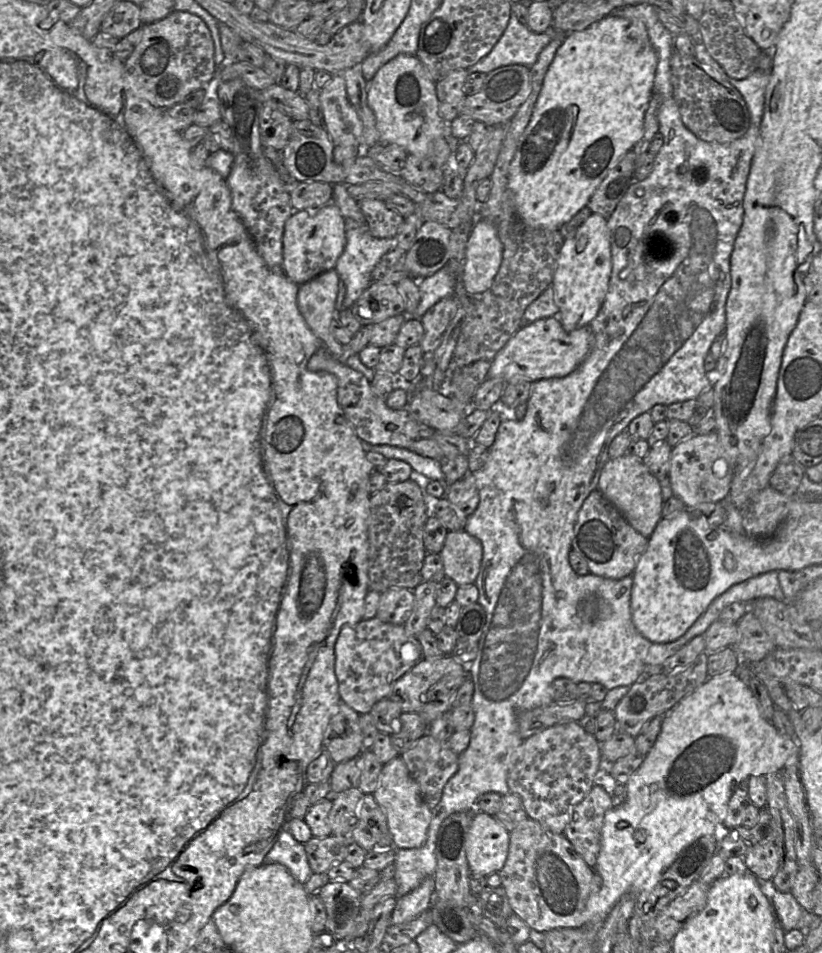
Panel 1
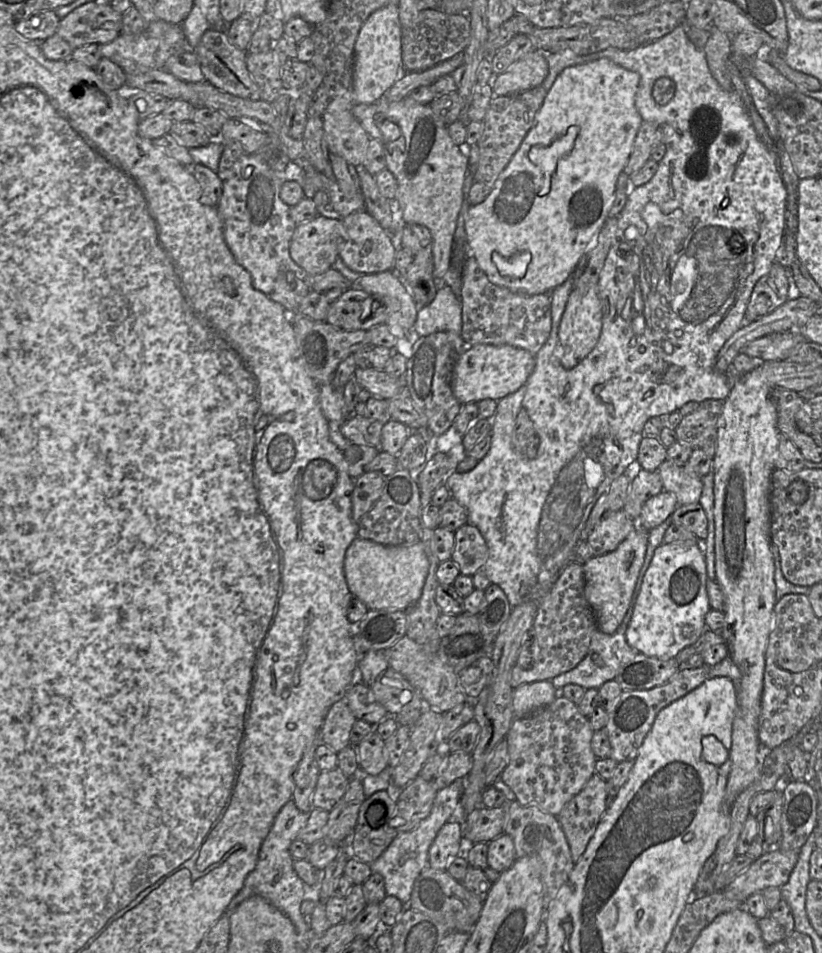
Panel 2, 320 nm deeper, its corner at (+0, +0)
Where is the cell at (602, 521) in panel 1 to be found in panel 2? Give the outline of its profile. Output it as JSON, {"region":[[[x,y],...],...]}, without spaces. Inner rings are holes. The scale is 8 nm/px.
{"region":[[[623,509],[603,520],[587,539],[592,556],[601,556],[614,551],[634,530],[635,522]]]}

